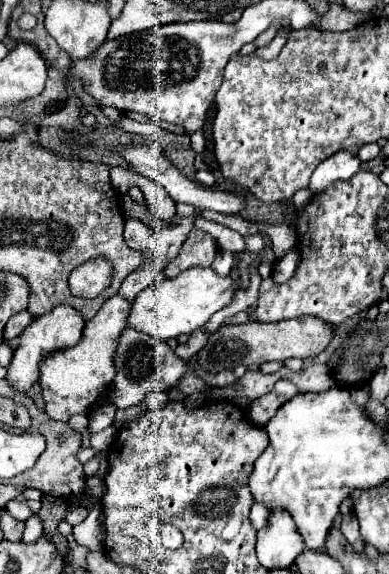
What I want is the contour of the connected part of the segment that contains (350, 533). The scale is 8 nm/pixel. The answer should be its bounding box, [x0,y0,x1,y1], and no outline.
[340,514,364,552]

